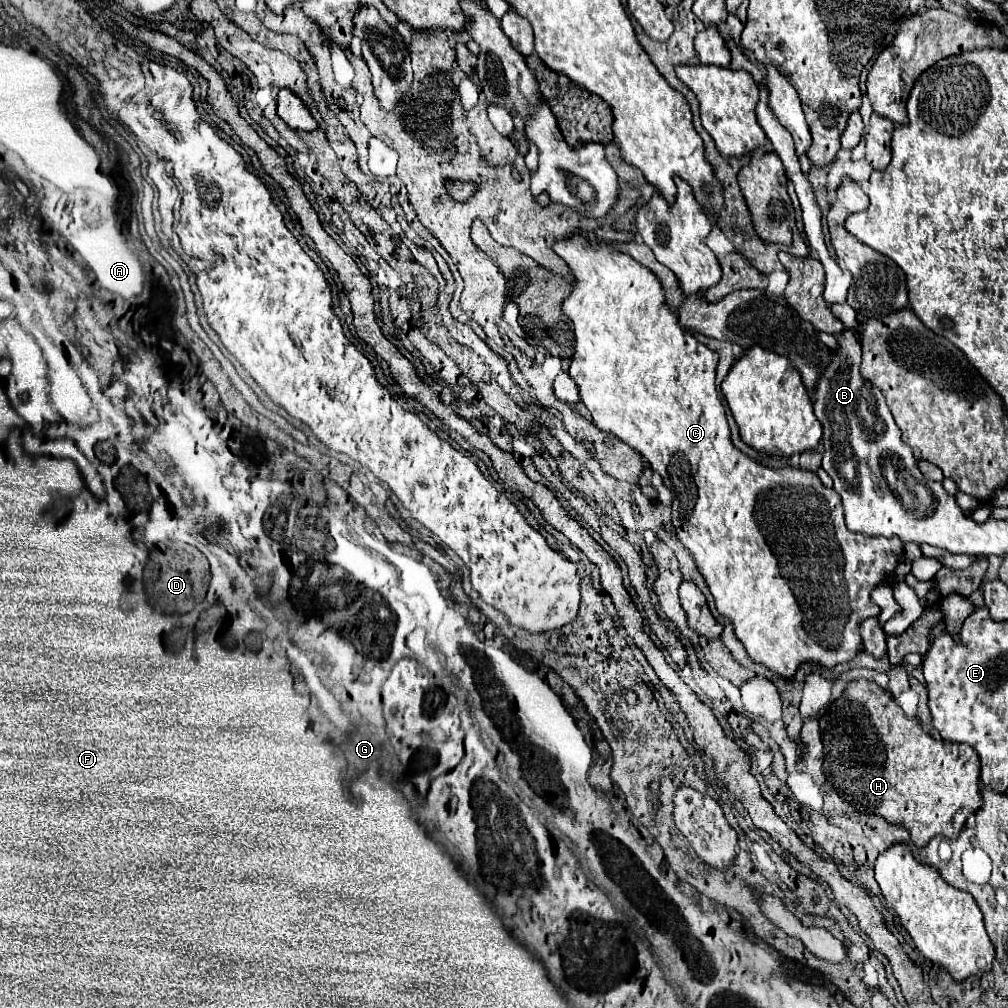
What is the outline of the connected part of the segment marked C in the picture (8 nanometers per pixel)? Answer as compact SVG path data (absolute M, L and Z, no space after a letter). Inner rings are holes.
M574 232L564 240L556 240L552 244L552 250L562 256L562 260L568 264L568 268L572 272L572 292L562 302L562 310L572 320L574 336L576 336L574 354L570 358L568 374L578 384L582 402L590 410L594 424L604 432L612 432L618 440L626 442L630 448L640 452L648 460L650 468L654 472L658 472L662 476L664 484L670 488L670 492L672 492L672 524L676 528L678 540L696 558L698 570L704 576L704 580L706 580L706 584L708 584L708 588L710 588L710 592L716 600L718 612L732 620L734 632L736 632L738 640L746 646L748 656L754 662L764 664L772 672L780 674L782 678L794 676L796 668L802 662L808 662L808 660L814 660L814 662L828 666L828 668L852 660L856 656L856 652L862 650L860 622L870 618L870 616L880 614L880 608L870 600L870 592L878 582L886 580L888 572L892 572L896 568L896 562L902 556L902 542L898 538L882 538L882 536L866 536L866 534L850 532L844 524L842 500L840 500L838 492L826 488L814 472L806 472L806 470L792 468L792 466L786 466L786 468L762 466L762 464L754 462L752 458L748 458L744 452L740 452L732 444L730 426L728 426L728 420L726 420L726 410L724 410L724 404L718 396L716 382L714 382L718 354L714 350L710 350L708 346L704 346L702 342L698 342L692 336L692 332L684 330L678 324L676 314L666 304L664 290L662 290L656 274L646 270L646 266L638 264L628 254L614 250L614 246L610 242L592 240L584 232Z

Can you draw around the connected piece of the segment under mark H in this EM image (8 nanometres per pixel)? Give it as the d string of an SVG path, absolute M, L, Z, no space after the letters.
M852 680L848 682L846 690L842 692L840 698L836 698L834 702L830 702L824 710L824 714L820 716L820 736L824 742L824 774L828 778L828 782L834 786L834 790L850 790L848 794L852 794L852 798L860 798L860 806L884 816L890 824L900 824L904 828L910 830L912 840L916 842L916 846L926 846L934 836L946 836L950 840L958 838L958 834L964 828L964 822L968 818L968 814L974 814L980 804L982 804L982 796L980 796L980 762L978 762L978 754L974 754L974 748L966 746L966 744L950 744L944 740L934 740L928 732L922 730L920 722L916 718L910 718L902 712L902 708L898 706L898 702L892 698L890 692L886 692L884 688L880 688L876 682L870 680Z

